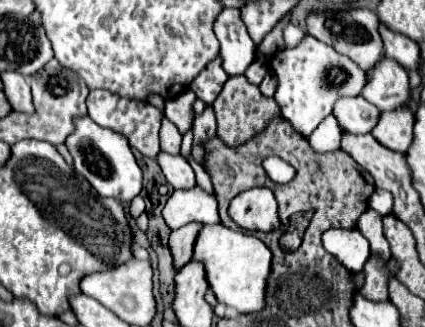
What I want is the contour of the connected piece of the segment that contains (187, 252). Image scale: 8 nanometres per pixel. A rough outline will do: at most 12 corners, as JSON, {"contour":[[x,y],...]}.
{"contour":[[187,224],[171,232],[177,270],[191,260],[203,224]]}

